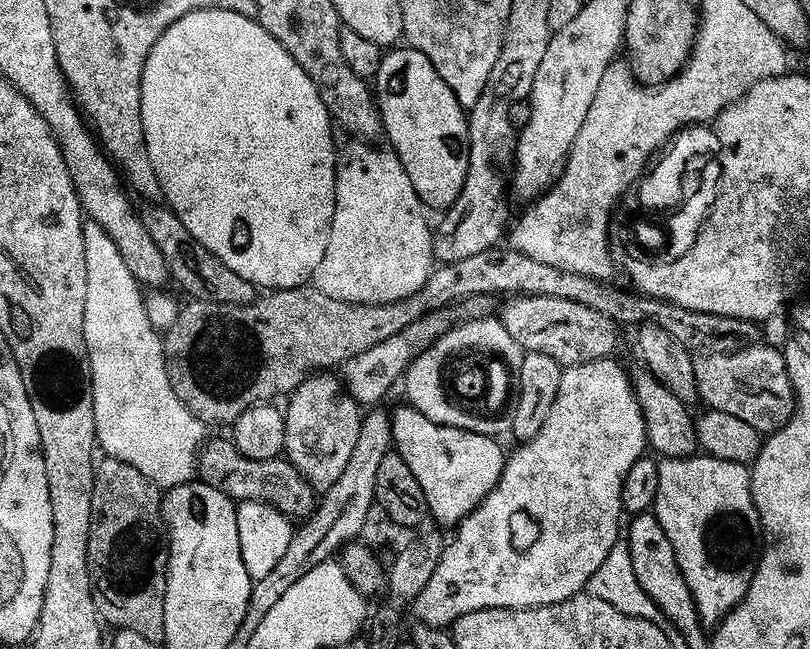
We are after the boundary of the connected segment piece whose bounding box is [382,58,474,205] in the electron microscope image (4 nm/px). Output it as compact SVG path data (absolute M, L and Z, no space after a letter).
M418 58L411 62L391 86L392 93L382 100L384 122L389 129L396 128L397 134L404 139L404 144L412 155L410 168L413 173L419 168L432 168L432 132L460 132L460 170L456 172L456 178L460 182L460 196L454 196L454 203L459 205L470 184L472 136L474 137L474 128L461 98L456 95L456 90L445 82L436 65L427 58Z

